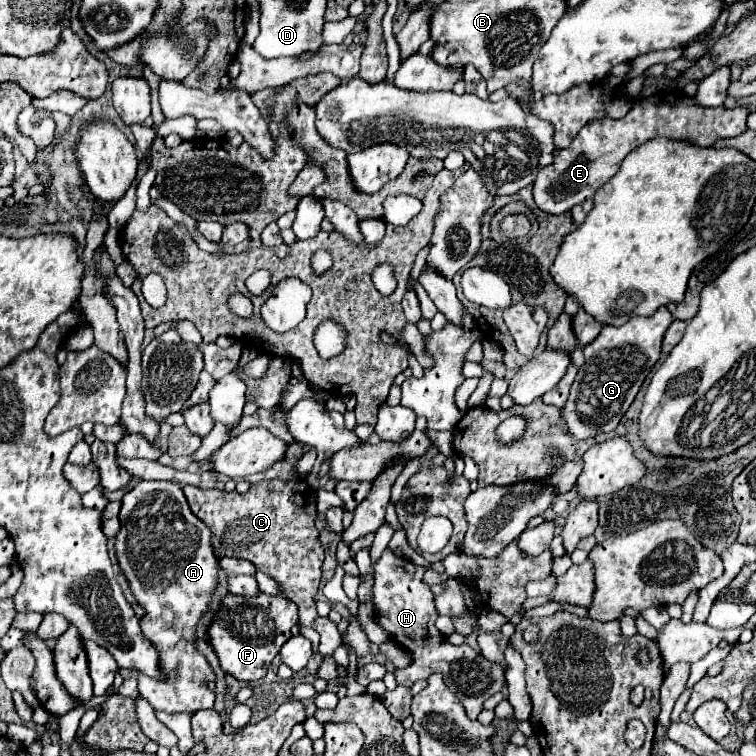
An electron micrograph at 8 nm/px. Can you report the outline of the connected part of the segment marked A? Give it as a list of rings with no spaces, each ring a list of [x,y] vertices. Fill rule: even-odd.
[[[141,480],[131,492],[127,492],[121,500],[121,530],[117,532],[115,552],[121,572],[127,578],[127,584],[137,598],[137,604],[145,610],[145,616],[141,618],[141,630],[143,634],[153,642],[157,648],[157,654],[161,656],[161,672],[165,672],[165,680],[153,680],[153,678],[138,678],[138,689],[141,696],[147,698],[147,702],[155,710],[163,712],[197,712],[203,708],[213,706],[215,694],[215,674],[211,664],[205,660],[205,656],[197,650],[197,638],[195,630],[209,610],[209,604],[213,600],[213,592],[219,586],[219,558],[213,554],[211,548],[211,532],[209,528],[191,512],[183,488],[173,482],[165,480]]]

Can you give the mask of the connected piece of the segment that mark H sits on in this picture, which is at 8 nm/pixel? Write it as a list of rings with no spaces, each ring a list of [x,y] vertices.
[[[389,548],[384,550],[374,565],[375,620],[397,644],[407,648],[411,654],[411,664],[407,668],[395,668],[395,680],[397,684],[409,688],[415,680],[425,680],[429,674],[441,672],[447,688],[457,694],[457,698],[465,706],[467,716],[477,718],[477,714],[483,710],[485,698],[503,688],[503,668],[483,658],[467,644],[453,646],[447,638],[441,638],[441,632],[435,626],[435,620],[439,616],[435,610],[435,596],[423,582],[425,572],[425,566],[413,566],[411,560],[396,556]]]

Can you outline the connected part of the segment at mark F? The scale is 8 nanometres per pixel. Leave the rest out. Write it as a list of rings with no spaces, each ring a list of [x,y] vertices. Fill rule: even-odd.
[[[229,594],[223,600],[221,612],[215,616],[215,622],[209,628],[209,638],[219,656],[223,672],[251,682],[265,676],[271,660],[291,638],[293,626],[297,626],[297,606],[291,600],[273,598],[267,594],[253,598]]]

